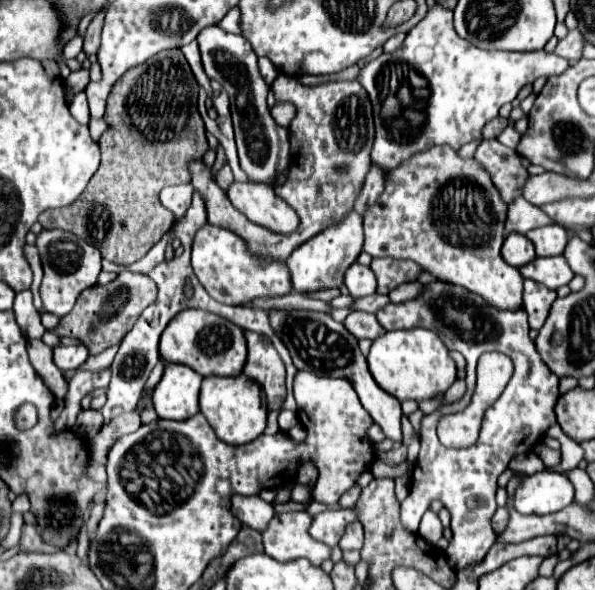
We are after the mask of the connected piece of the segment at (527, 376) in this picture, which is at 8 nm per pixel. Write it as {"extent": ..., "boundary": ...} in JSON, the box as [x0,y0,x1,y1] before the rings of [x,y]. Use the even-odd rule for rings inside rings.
{"extent":[377,281,559,569],"boundary":[[[435,281],[429,283],[427,289],[423,291],[421,297],[395,305],[389,303],[385,309],[379,311],[377,315],[379,323],[387,329],[387,331],[395,331],[395,329],[413,329],[413,327],[427,327],[439,333],[439,337],[443,339],[443,343],[449,349],[457,349],[465,361],[467,361],[467,393],[463,399],[459,399],[453,405],[445,405],[439,407],[435,413],[425,415],[423,423],[421,423],[421,451],[415,463],[415,469],[411,473],[411,493],[409,497],[401,503],[401,521],[409,531],[417,531],[421,515],[427,511],[429,501],[437,499],[441,501],[449,513],[451,513],[451,531],[453,531],[453,539],[451,539],[451,547],[449,547],[449,561],[455,569],[463,569],[475,561],[481,561],[487,553],[487,549],[495,543],[497,533],[491,527],[491,517],[497,511],[497,503],[495,503],[495,491],[497,491],[497,479],[499,475],[509,467],[509,461],[521,453],[529,453],[539,439],[547,433],[547,429],[555,423],[555,401],[559,397],[559,377],[555,373],[551,373],[551,369],[547,369],[547,365],[541,361],[535,343],[529,337],[529,323],[527,323],[527,313],[523,309],[517,311],[499,311],[491,305],[487,305],[487,301],[483,301],[479,295],[469,293],[463,287],[451,285],[451,283],[443,283],[443,281]],[[485,351],[499,351],[505,353],[507,357],[511,357],[515,371],[502,392],[501,396],[484,414],[483,427],[481,427],[481,435],[477,439],[477,443],[469,449],[447,449],[439,443],[437,439],[437,423],[441,417],[445,417],[447,413],[457,413],[461,409],[465,409],[471,401],[473,395],[473,387],[475,387],[475,367],[477,367],[477,359],[481,353]]]}

